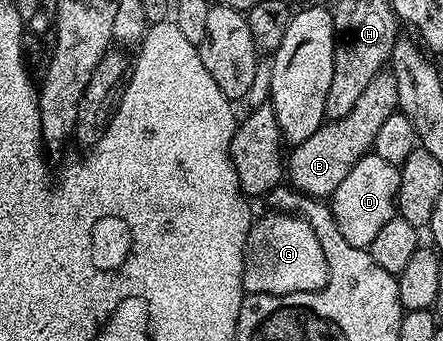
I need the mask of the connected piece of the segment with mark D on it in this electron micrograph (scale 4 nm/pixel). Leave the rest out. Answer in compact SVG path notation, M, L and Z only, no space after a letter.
M376 154L365 155L348 169L348 177L336 185L336 193L330 196L328 206L348 245L369 249L380 229L392 221L398 210L398 190L400 189L400 167L397 163L384 161Z

